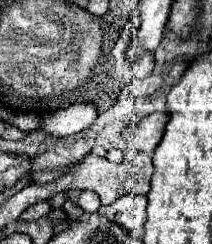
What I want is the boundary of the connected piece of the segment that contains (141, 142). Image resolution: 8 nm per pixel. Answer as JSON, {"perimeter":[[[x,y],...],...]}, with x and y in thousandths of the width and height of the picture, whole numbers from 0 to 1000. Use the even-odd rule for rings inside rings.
{"perimeter":[[[708,463],[698,480],[679,480],[660,504],[642,504],[623,520],[623,586],[632,586],[632,602],[651,619],[717,627],[736,586],[764,570],[783,504],[792,504],[783,463]]]}

